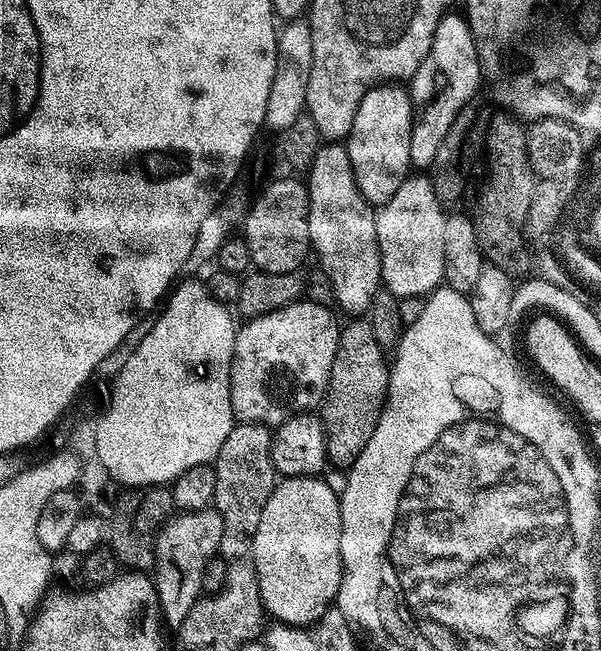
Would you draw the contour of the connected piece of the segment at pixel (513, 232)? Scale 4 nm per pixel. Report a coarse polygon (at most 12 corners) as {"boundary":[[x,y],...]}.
{"boundary":[[491,113],[488,181],[470,216],[489,263],[508,264],[538,192],[525,125]]}

